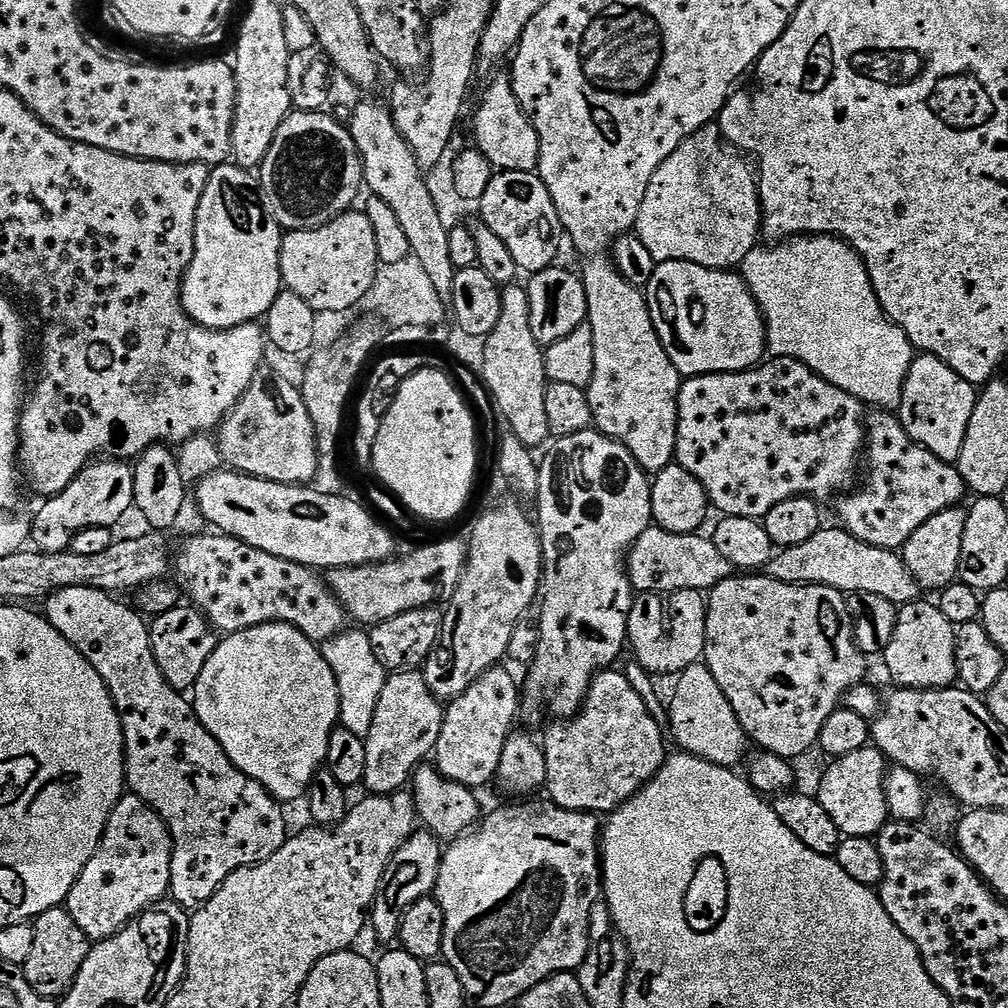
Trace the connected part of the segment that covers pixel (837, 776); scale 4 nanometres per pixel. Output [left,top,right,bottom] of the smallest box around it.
[818,746,889,837]

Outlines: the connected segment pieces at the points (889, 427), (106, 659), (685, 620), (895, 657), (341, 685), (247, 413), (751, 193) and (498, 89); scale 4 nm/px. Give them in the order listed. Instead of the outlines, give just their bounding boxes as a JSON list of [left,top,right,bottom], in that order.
[[839,410,966,550],[42,586,290,910],[628,590,708,677],[882,598,957,688],[322,630,389,737],[218,370,320,486],[634,124,762,270],[472,75,540,172]]

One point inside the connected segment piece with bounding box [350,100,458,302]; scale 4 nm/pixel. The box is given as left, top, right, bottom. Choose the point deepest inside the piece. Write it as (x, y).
(391, 172)

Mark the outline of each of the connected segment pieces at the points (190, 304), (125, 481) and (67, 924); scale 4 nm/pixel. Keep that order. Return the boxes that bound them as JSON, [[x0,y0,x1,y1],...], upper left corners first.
[[180,162,282,328],[30,458,134,552],[22,907,89,997]]

